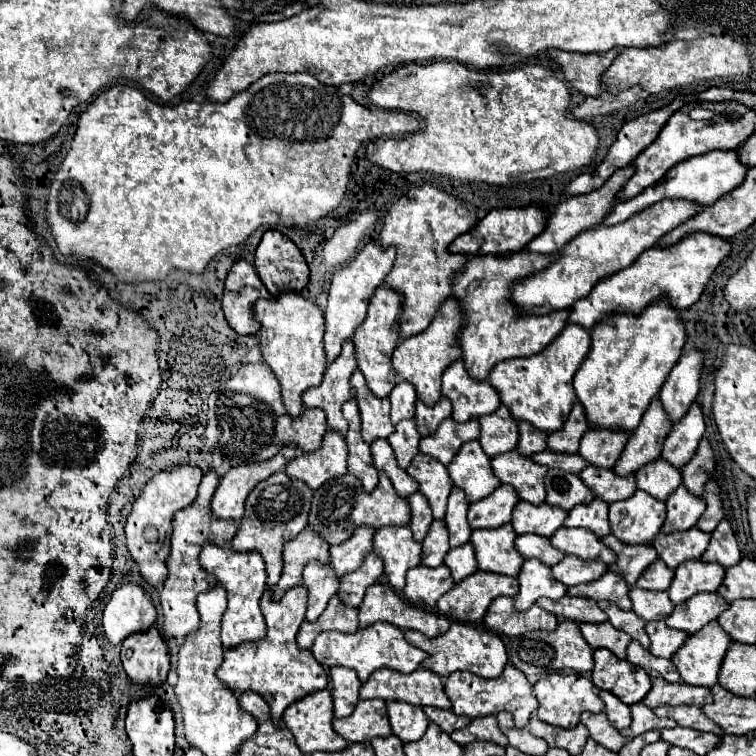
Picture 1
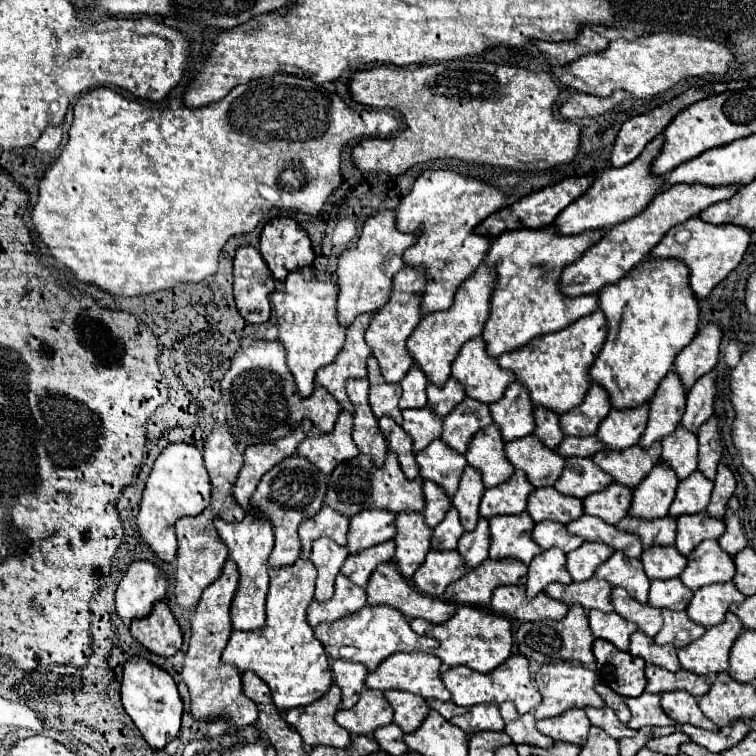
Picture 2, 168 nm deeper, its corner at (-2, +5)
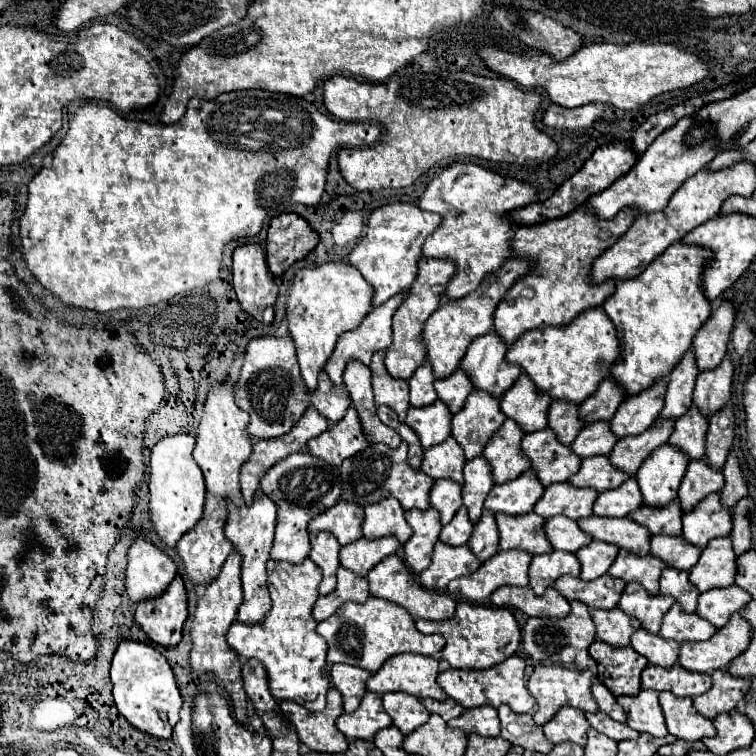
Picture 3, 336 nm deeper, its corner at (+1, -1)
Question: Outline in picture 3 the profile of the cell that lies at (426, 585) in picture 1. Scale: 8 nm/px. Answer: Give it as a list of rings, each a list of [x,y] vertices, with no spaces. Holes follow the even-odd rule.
[[[442,541],[434,545],[432,565],[420,573],[420,581],[430,591],[446,591],[448,583],[456,577],[470,575],[480,567],[480,559],[472,555],[472,549],[468,545],[452,547]]]

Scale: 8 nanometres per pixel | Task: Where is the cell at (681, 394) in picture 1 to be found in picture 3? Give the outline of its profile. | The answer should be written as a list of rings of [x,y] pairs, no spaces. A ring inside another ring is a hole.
[[[722,301],[720,307],[712,313],[712,317],[700,327],[694,337],[694,353],[700,371],[714,369],[728,351],[730,331],[734,325],[734,305],[730,301]]]

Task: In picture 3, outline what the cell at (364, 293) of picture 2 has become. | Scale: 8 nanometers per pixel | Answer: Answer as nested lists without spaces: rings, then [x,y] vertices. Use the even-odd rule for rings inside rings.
[[[394,203],[372,211],[366,235],[348,255],[348,261],[362,273],[362,277],[374,285],[372,307],[382,305],[392,295],[408,289],[416,279],[418,261],[422,259],[422,245],[428,235],[438,227],[440,215],[422,211],[416,203]]]

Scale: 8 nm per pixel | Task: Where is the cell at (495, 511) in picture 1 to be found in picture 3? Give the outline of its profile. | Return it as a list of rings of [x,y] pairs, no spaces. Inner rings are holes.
[[[528,469],[518,479],[502,485],[494,485],[484,507],[494,513],[524,515],[534,509],[534,503],[542,497],[544,485],[536,479],[536,471]]]

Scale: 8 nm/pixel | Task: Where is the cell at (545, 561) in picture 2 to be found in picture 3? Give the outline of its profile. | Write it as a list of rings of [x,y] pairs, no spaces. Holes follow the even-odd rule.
[[[552,551],[548,555],[534,555],[530,563],[530,587],[536,595],[544,595],[546,587],[550,587],[560,575],[580,575],[580,561],[574,553]]]

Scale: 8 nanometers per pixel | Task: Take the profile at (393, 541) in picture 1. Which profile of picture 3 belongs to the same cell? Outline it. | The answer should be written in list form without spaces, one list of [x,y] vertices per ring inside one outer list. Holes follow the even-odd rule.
[[[434,507],[420,511],[412,509],[406,513],[406,521],[414,529],[414,535],[404,545],[404,561],[414,571],[420,573],[430,565],[434,543],[438,541],[438,535],[442,531],[440,513],[434,511]]]

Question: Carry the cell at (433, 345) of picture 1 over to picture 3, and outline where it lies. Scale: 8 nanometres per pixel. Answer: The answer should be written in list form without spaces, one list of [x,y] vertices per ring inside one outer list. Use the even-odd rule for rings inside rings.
[[[508,259],[496,273],[488,275],[474,293],[470,293],[462,299],[456,299],[456,301],[448,299],[430,315],[430,319],[426,321],[426,327],[424,327],[424,343],[428,349],[426,359],[432,365],[434,375],[438,379],[452,375],[456,371],[456,367],[460,365],[462,357],[466,355],[468,345],[476,337],[488,333],[494,327],[492,315],[494,315],[500,299],[506,295],[508,287],[512,287],[512,283],[520,275],[524,275],[524,271],[528,271],[528,263],[524,263],[524,259]]]

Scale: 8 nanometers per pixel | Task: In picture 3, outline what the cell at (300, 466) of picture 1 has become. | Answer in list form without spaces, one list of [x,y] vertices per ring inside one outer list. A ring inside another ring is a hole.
[[[352,405],[338,423],[308,443],[310,453],[330,465],[340,465],[344,459],[356,455],[364,447],[368,447],[368,439]]]

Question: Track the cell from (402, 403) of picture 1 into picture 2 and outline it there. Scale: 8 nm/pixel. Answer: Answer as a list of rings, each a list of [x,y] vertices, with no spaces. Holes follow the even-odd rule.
[[[411,367],[405,379],[401,381],[403,395],[399,401],[399,409],[405,411],[405,409],[415,409],[415,407],[425,407],[427,405],[425,387],[427,387],[427,377],[423,375],[423,371],[417,367]]]

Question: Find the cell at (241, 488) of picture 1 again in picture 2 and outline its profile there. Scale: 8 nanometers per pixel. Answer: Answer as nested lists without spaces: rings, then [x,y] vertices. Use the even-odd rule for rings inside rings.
[[[297,427],[289,437],[283,437],[277,443],[251,445],[245,449],[243,469],[239,471],[239,477],[233,485],[233,497],[245,511],[249,511],[249,499],[255,493],[255,487],[261,481],[261,477],[269,469],[273,469],[279,461],[295,455],[297,445],[305,437],[307,437],[307,431],[303,427]]]

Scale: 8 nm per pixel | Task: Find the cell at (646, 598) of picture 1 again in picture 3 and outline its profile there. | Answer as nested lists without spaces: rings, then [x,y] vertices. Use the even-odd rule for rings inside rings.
[[[666,567],[662,571],[662,579],[660,579],[660,593],[672,595],[686,613],[696,611],[700,591],[696,591],[696,587],[692,587],[686,571],[676,571],[674,567]]]

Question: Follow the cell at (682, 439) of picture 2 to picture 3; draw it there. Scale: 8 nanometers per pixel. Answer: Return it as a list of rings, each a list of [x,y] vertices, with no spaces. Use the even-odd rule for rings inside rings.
[[[692,405],[686,415],[676,419],[676,427],[668,443],[688,453],[690,459],[700,459],[704,457],[706,431],[708,431],[708,417],[702,415],[696,405]]]

